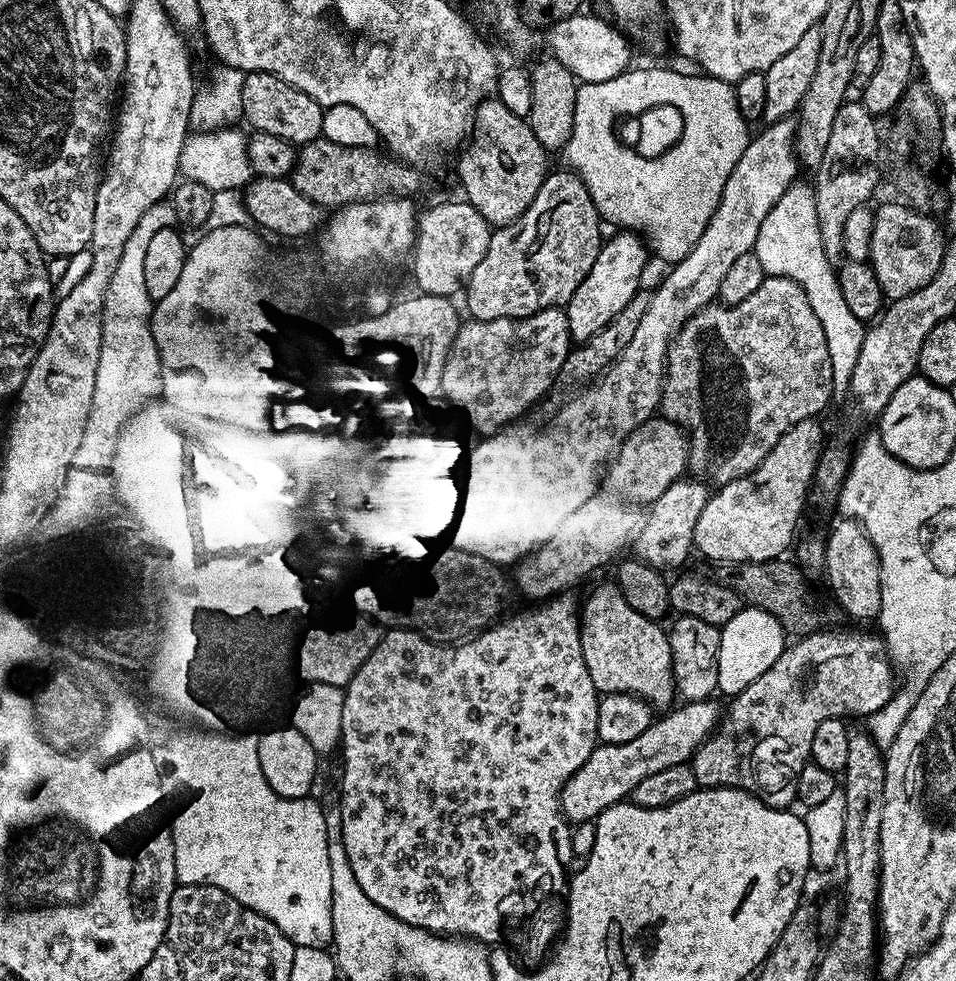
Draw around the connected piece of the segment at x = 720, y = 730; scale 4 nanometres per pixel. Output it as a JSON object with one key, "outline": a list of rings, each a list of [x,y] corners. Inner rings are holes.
{"outline":[[[817,630],[799,637],[797,644],[789,643],[781,656],[774,662],[774,666],[770,666],[770,670],[766,670],[766,674],[762,674],[762,678],[758,678],[755,682],[750,682],[750,686],[746,686],[746,690],[742,690],[738,695],[731,697],[729,708],[726,708],[726,715],[721,719],[717,729],[711,736],[705,740],[703,746],[692,755],[690,761],[697,785],[701,788],[737,788],[743,792],[748,792],[752,796],[757,796],[762,802],[766,802],[766,806],[771,808],[787,809],[788,803],[796,800],[796,787],[798,786],[798,774],[802,774],[802,766],[810,763],[812,754],[812,743],[814,742],[814,734],[818,731],[818,726],[822,726],[822,722],[827,720],[835,720],[837,718],[849,718],[848,716],[861,716],[867,718],[872,716],[878,710],[882,710],[888,703],[892,701],[892,697],[898,691],[898,676],[894,671],[892,657],[888,654],[888,645],[875,631],[872,632],[852,632],[849,636],[843,636],[840,632],[824,632],[825,630]]]}

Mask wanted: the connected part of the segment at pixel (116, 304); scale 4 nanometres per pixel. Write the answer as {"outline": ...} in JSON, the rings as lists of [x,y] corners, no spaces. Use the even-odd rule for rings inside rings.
{"outline":[[[155,203],[138,218],[138,226],[130,238],[126,238],[125,249],[118,261],[118,268],[114,270],[114,278],[110,278],[110,290],[104,303],[104,321],[102,322],[102,354],[98,358],[98,374],[94,386],[94,402],[88,419],[88,434],[86,437],[87,451],[92,451],[88,464],[92,468],[111,469],[117,451],[118,441],[125,425],[136,413],[148,407],[164,391],[164,374],[160,370],[160,352],[156,349],[154,334],[152,333],[152,310],[154,301],[150,294],[146,294],[146,250],[150,238],[158,234],[158,230],[173,227],[177,223],[176,212],[171,203]]]}

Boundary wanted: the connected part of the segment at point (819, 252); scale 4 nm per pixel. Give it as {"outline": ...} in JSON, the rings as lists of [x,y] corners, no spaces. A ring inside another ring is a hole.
{"outline":[[[794,182],[778,198],[778,202],[770,214],[766,214],[766,222],[762,230],[758,230],[756,257],[762,262],[762,270],[769,276],[782,276],[798,282],[810,298],[810,306],[814,314],[818,314],[818,322],[822,322],[822,330],[826,330],[826,348],[830,350],[830,366],[832,367],[832,387],[837,393],[849,391],[851,375],[857,365],[859,351],[866,331],[865,321],[854,318],[850,314],[850,306],[846,306],[846,298],[842,298],[840,283],[836,277],[837,269],[826,258],[826,250],[822,246],[822,234],[818,222],[818,210],[814,206],[815,187],[811,183]]]}

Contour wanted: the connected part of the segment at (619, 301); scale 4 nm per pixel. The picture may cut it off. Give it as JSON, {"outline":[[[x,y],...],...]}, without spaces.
{"outline":[[[620,230],[617,233],[617,236],[609,240],[607,237],[601,243],[598,258],[594,258],[594,266],[590,266],[586,278],[582,278],[578,290],[574,290],[568,299],[568,333],[573,341],[589,340],[598,334],[598,330],[602,330],[602,326],[606,326],[606,322],[610,322],[614,314],[618,314],[618,310],[622,310],[622,306],[626,306],[626,302],[630,302],[630,298],[641,291],[640,275],[648,264],[648,256],[650,260],[650,249],[635,231]]]}

